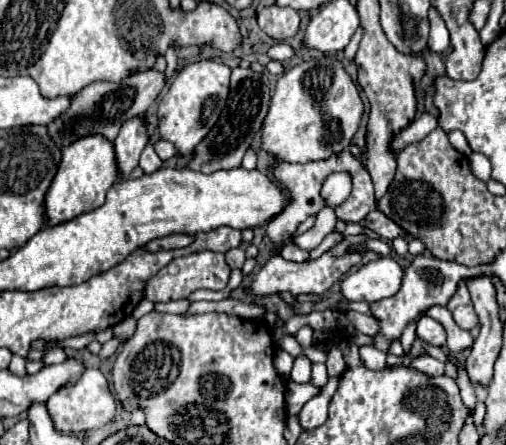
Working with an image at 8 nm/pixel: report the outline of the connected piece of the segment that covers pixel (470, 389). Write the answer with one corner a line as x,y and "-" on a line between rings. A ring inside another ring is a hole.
449,356
449,360
451,362
455,362
457,364
457,368
459,368
459,378
457,378
457,384
459,384
459,388
461,388
461,398
463,398
463,402
467,404
467,408
475,408
475,402
477,402
477,396
475,396
475,386
473,386
473,382
469,380
469,376
467,376
467,372
465,372
465,368
453,358
453,356

